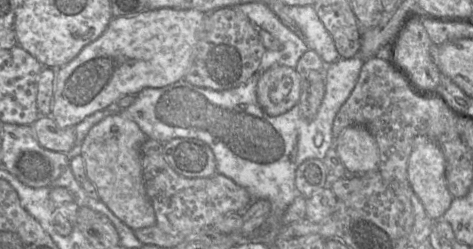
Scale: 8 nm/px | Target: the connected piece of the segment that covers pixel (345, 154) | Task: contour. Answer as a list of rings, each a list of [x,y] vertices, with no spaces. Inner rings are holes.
[[[365,126],[346,127],[335,139],[334,147],[350,175],[379,170],[378,145]]]

